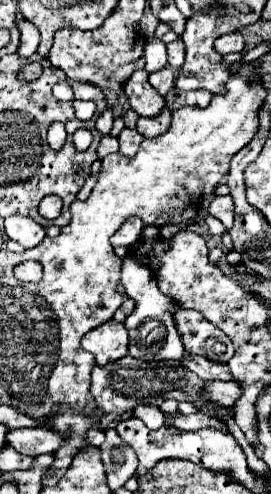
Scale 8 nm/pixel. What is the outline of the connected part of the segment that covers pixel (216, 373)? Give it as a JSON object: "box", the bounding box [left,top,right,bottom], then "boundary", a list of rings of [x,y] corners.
{"box":[183,353,233,381],"boundary":[[[185,353],[183,363],[187,369],[191,369],[193,373],[197,373],[201,379],[219,379],[219,381],[231,381],[233,375],[229,371],[229,367],[225,363],[213,363],[207,361],[203,357],[191,357],[189,353]]]}

